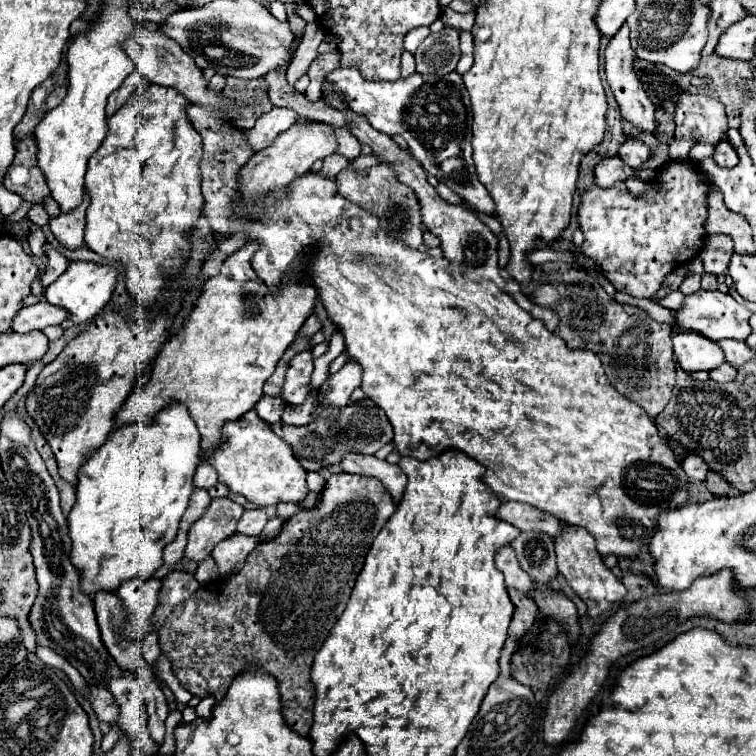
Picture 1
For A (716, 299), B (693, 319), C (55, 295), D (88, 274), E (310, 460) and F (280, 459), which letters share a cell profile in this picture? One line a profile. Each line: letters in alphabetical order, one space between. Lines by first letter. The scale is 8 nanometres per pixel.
A B
C D
E
F

